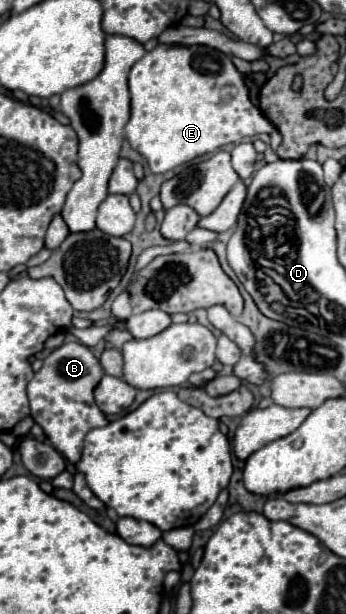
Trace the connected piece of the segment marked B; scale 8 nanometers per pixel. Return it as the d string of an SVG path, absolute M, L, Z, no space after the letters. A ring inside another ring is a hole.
M65 342L55 348L43 362L43 368L27 386L31 416L43 428L49 442L71 462L77 464L83 450L83 438L89 430L107 426L107 416L93 400L93 390L103 376L103 368L93 352L81 342Z

